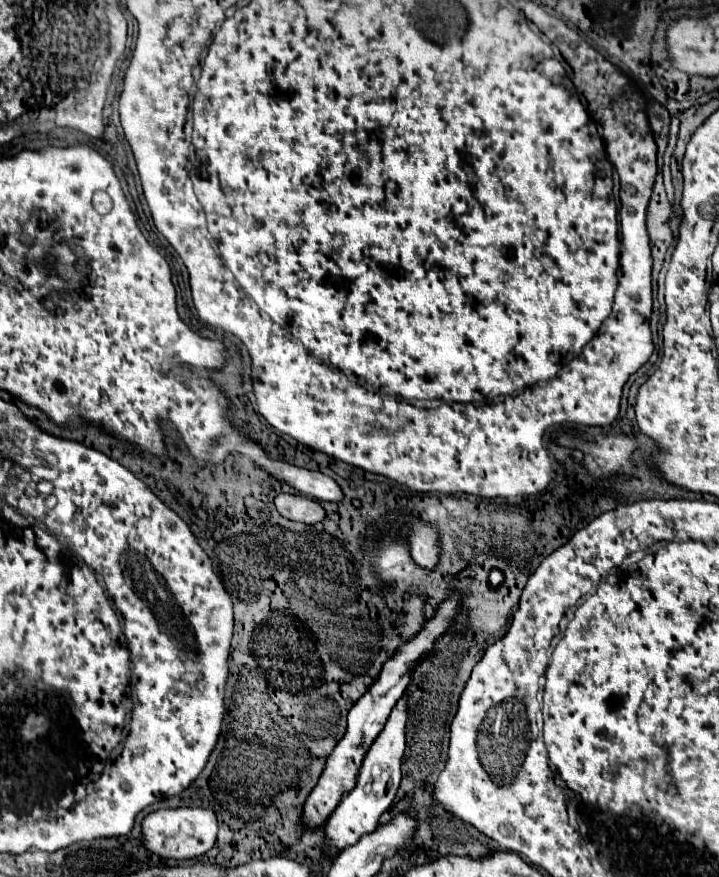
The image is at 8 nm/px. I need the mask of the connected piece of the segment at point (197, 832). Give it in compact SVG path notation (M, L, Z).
M178 807L178 809L158 809L144 817L142 839L144 847L166 859L194 859L208 853L216 843L218 821L212 809L202 807Z

